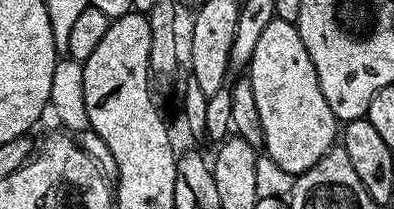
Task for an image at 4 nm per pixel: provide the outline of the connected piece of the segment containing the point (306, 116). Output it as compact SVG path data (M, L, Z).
M276 19L265 27L261 40L253 50L249 76L253 96L257 99L257 112L261 114L262 148L267 149L272 163L283 173L298 175L309 171L309 167L313 167L313 163L317 163L317 159L321 159L321 155L325 155L336 144L337 122L333 111L329 111L329 103L325 103L325 95L321 95L321 83L317 79L313 59L309 59L309 51L301 39L296 22Z

